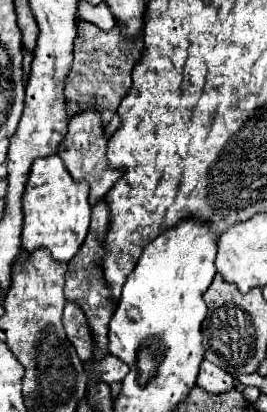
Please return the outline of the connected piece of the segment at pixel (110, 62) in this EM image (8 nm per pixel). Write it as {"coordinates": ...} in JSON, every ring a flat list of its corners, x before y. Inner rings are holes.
{"coordinates":[[76,21,76,37,74,37,74,63,64,83,64,97,66,97,66,113,72,119,86,109,94,109,102,115,102,125,108,125,114,117,120,99,128,93,132,85,132,67,140,59,144,41,142,33,136,37,126,37,120,29,122,25,116,23,110,31,102,31,94,23]]}

